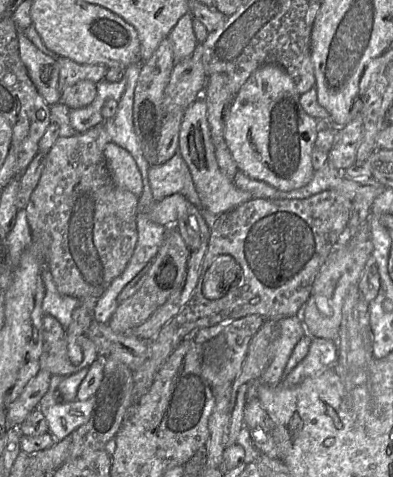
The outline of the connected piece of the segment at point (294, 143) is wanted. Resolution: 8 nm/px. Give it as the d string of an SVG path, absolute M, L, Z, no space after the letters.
M264 64L235 96L225 125L225 143L239 171L289 192L305 187L314 177L312 153L318 132L318 120L303 110L293 79L281 66Z

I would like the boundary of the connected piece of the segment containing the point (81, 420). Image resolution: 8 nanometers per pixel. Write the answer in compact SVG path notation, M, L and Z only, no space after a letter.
M51 375L48 390L36 408L44 415L48 424L48 432L56 442L85 424L89 420L95 404L94 396L84 401L73 400L69 403L56 403L54 392L62 378L63 376Z

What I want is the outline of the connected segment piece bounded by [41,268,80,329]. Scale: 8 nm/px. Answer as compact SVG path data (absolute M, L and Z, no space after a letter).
M46 268L43 270L42 280L45 287L45 296L41 305L43 313L50 314L64 329L67 329L72 320L72 313L79 306L80 300L60 294L51 273Z

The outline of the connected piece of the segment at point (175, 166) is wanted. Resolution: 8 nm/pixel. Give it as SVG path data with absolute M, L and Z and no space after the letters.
M179 152L165 163L151 166L148 181L154 201L181 193L187 172L190 170Z

